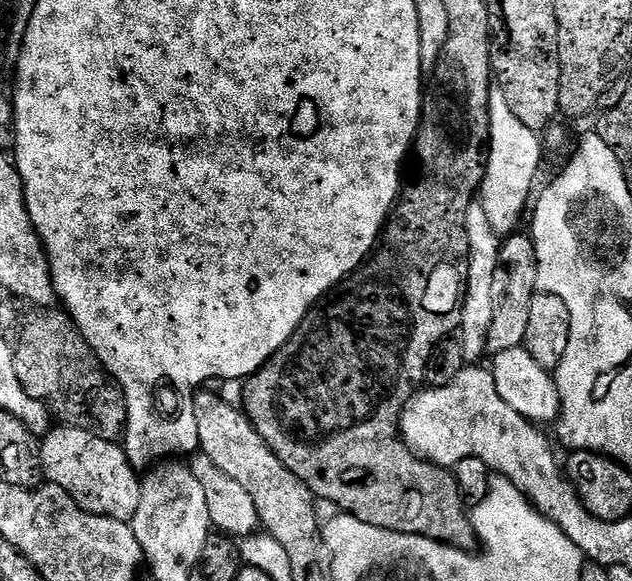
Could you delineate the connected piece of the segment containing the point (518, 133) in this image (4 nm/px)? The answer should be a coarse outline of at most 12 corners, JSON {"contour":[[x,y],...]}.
{"contour":[[491,89],[480,201],[492,228],[519,229],[544,142]]}

